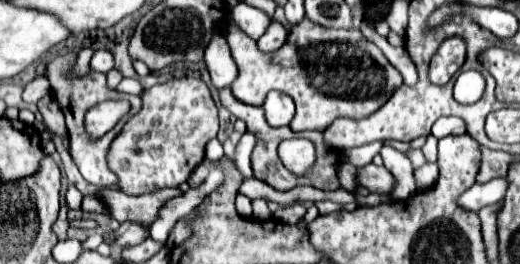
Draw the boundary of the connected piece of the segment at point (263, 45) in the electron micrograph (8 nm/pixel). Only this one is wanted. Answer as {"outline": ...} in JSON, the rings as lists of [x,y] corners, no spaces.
{"outline":[[[272,21],[270,27],[266,29],[266,33],[258,39],[258,49],[262,53],[274,53],[286,43],[286,37],[288,37],[288,33],[284,31],[284,27],[280,23]]]}

